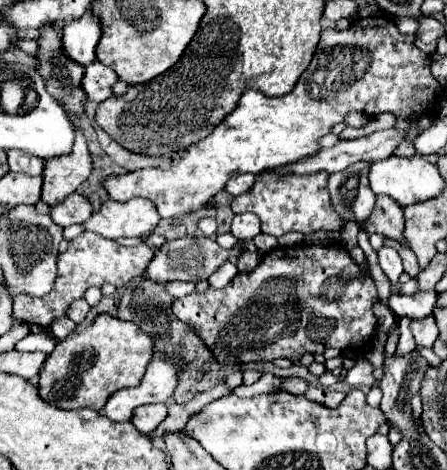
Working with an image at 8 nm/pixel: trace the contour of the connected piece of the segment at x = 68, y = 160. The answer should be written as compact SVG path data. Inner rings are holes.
M76 127L76 141L74 149L66 157L56 157L46 161L44 167L44 185L42 185L42 201L48 207L54 207L62 203L70 193L76 191L78 185L82 185L88 175L92 173L92 161L86 149L86 139L82 131Z

